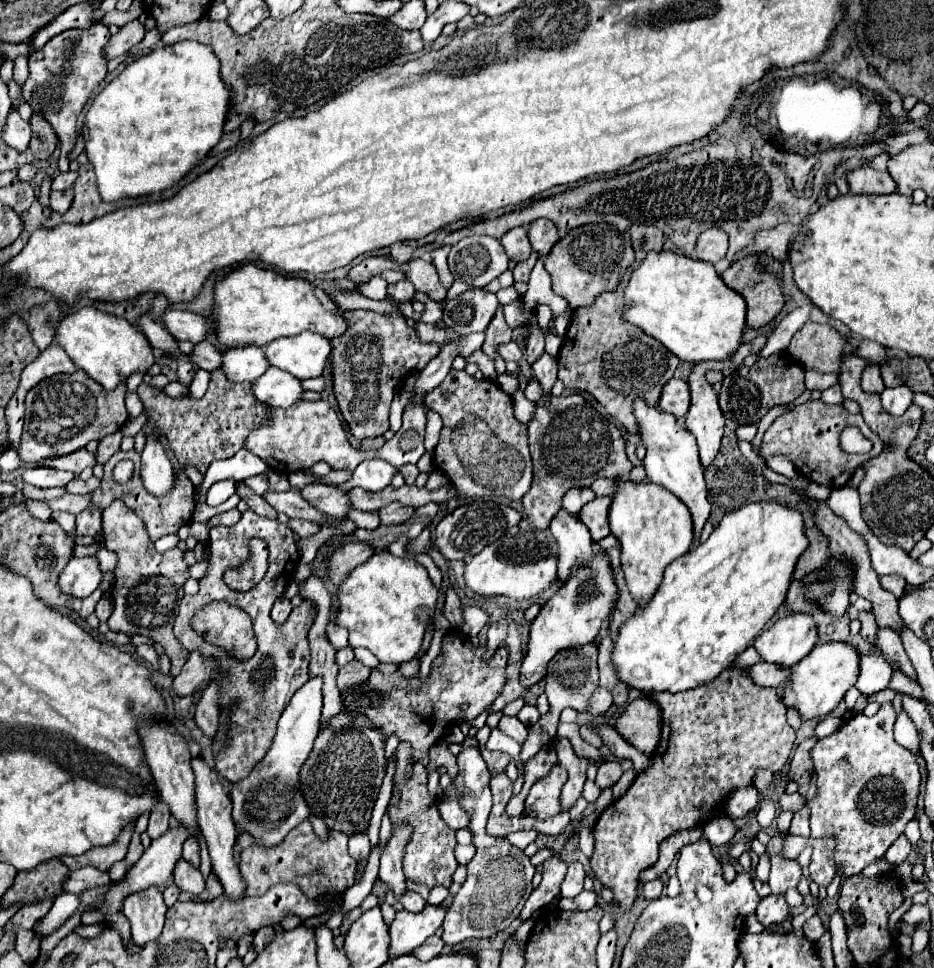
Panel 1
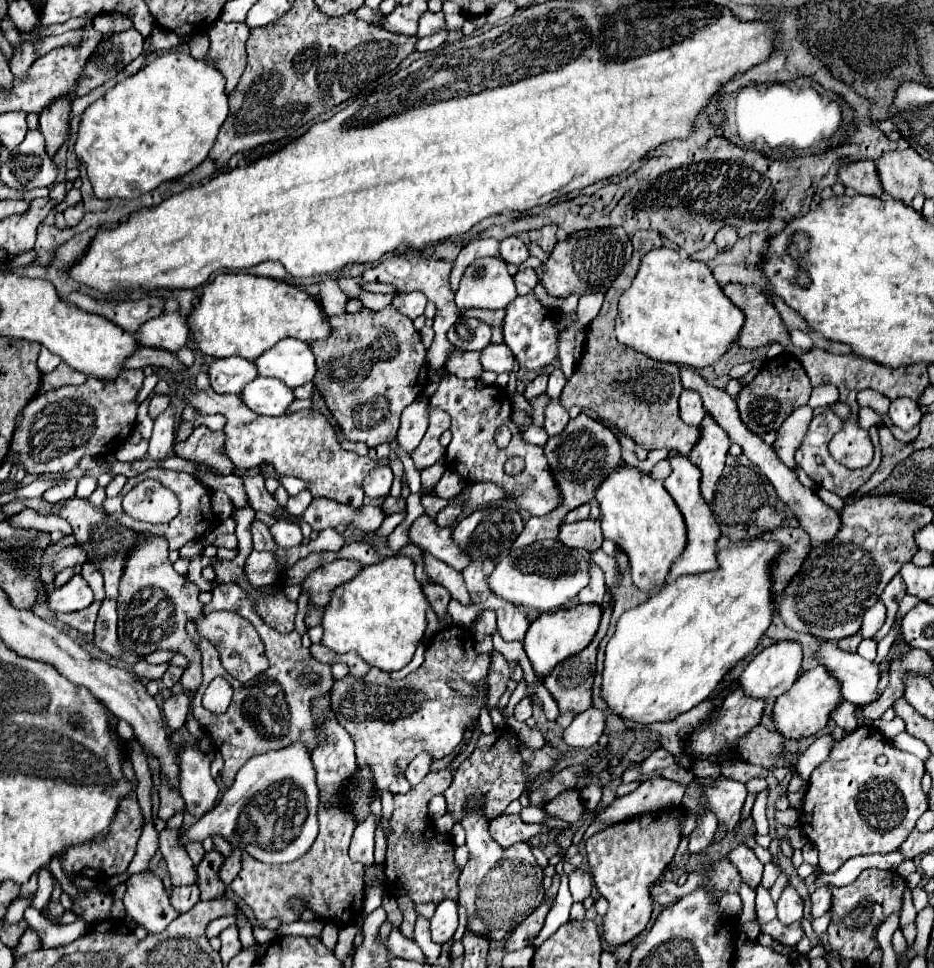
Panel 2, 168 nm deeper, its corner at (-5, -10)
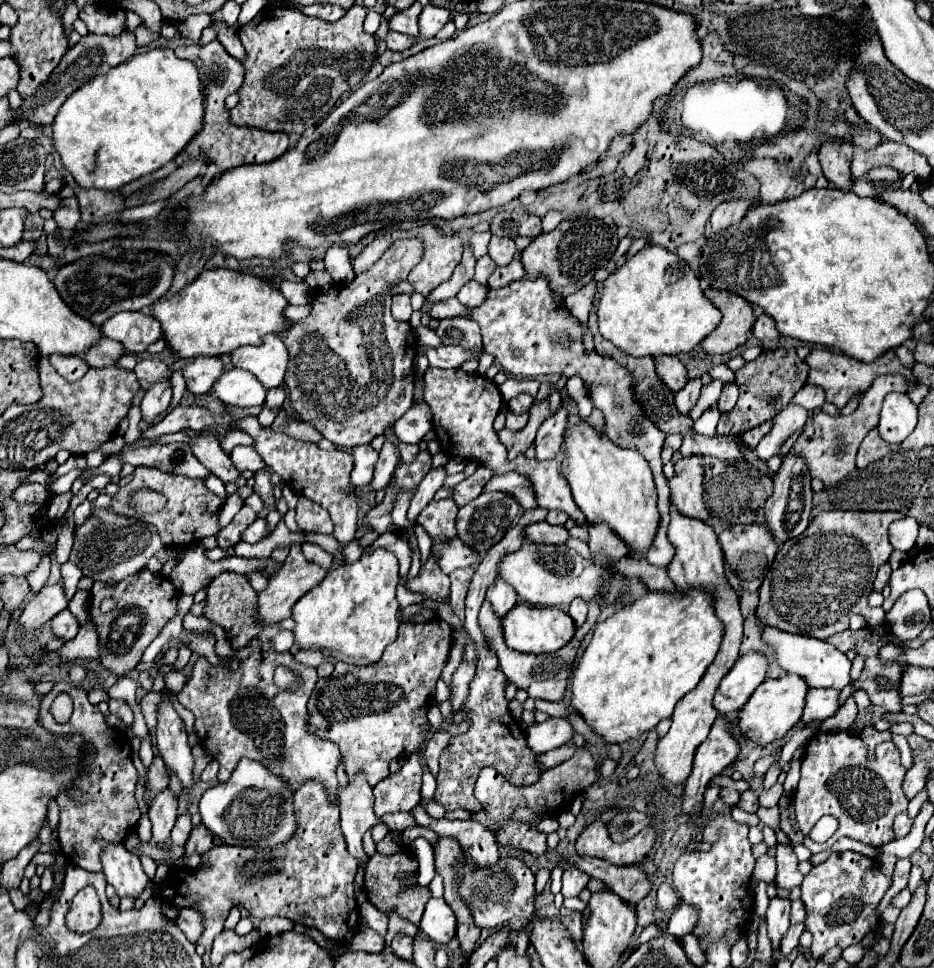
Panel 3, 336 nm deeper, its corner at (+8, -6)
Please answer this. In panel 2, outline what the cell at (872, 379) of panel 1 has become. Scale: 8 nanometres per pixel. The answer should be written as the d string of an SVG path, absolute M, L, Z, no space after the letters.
M873 389L860 391L857 394L857 402L861 408L863 408L863 406L867 406L867 408L875 410L875 412L877 412L877 414L881 414L881 416L885 416L885 414L887 414L889 404L891 404L891 400L889 400L887 396Z

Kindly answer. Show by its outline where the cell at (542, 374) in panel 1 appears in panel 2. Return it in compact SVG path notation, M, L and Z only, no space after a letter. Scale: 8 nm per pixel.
M557 398L551 400L545 410L545 432L549 436L557 436L557 434L561 434L561 430L565 430L567 422L569 422L567 410L563 410L563 406Z

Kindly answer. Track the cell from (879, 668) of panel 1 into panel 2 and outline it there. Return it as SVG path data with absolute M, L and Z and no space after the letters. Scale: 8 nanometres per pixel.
M831 640L817 648L815 658L833 674L833 678L837 676L843 700L861 706L877 700L875 688L879 682L879 668L875 662L869 662L859 654L845 652Z

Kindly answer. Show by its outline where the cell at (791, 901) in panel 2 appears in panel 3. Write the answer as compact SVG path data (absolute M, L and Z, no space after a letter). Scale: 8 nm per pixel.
M770 898L768 910L766 910L766 924L768 924L768 938L772 940L772 948L778 950L780 938L790 926L790 900L788 898Z

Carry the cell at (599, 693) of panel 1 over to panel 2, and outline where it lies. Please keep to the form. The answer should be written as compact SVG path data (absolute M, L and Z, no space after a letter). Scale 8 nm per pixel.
M589 708L571 722L569 728L563 730L563 740L571 748L591 748L597 744L605 728L605 718L603 710Z

